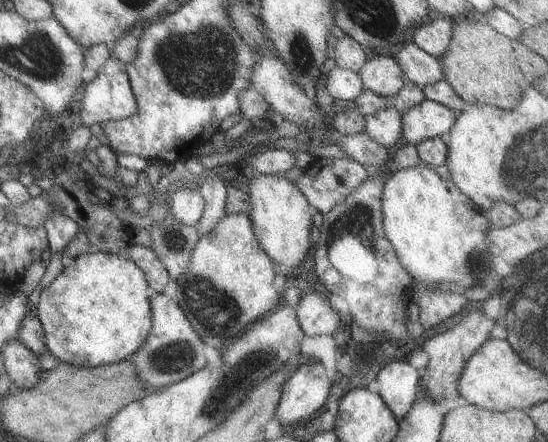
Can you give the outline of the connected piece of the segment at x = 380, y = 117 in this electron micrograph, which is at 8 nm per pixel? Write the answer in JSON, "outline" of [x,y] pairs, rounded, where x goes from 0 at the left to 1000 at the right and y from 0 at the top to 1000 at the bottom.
{"outline":[[[715,240],[688,251],[682,260],[662,262],[662,299],[672,312],[686,319],[703,337],[715,339],[728,326],[735,324],[732,310],[732,258],[724,253]]]}

